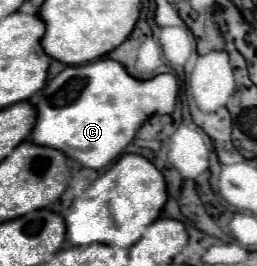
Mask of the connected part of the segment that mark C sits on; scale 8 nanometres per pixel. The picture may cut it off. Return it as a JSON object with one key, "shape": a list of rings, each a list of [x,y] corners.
{"shape":[[[99,59],[79,67],[65,67],[41,97],[35,99],[35,125],[31,141],[53,147],[83,167],[107,167],[135,137],[137,129],[153,113],[171,113],[177,99],[177,81],[173,75],[157,75],[149,81],[133,79],[125,67],[113,59]]]}

